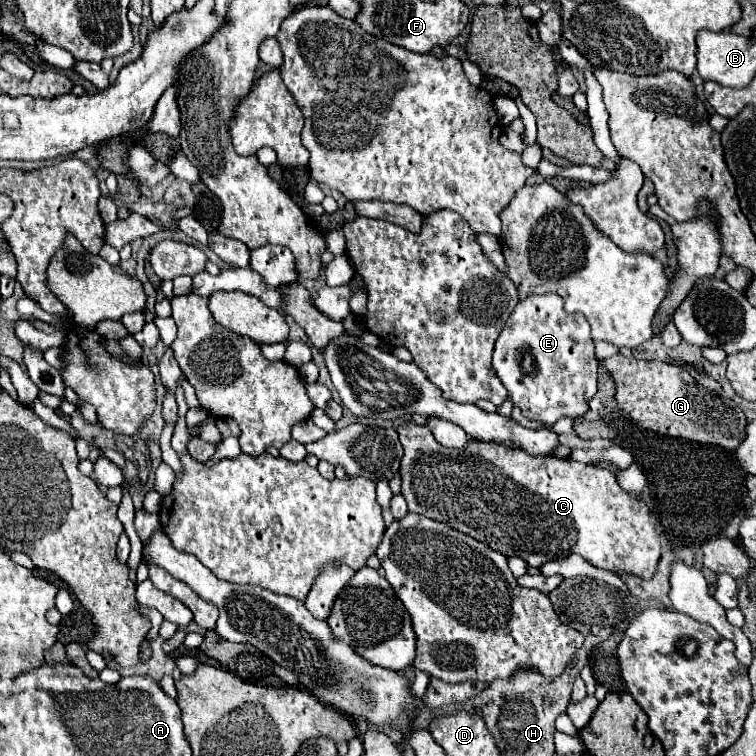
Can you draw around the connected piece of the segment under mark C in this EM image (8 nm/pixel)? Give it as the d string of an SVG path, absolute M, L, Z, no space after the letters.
M412 420L410 422L404 422L402 426L398 426L398 434L400 434L400 444L404 448L404 456L402 456L402 466L400 466L400 474L402 474L402 496L406 498L408 502L408 512L414 512L414 514L422 514L426 518L432 518L432 520L438 520L438 522L444 522L480 542L486 542L490 548L494 548L496 552L504 554L504 556L516 556L522 558L526 564L530 566L536 566L540 568L546 560L554 560L554 558L564 558L566 554L578 554L582 556L588 564L596 566L596 568L602 568L602 570L610 570L610 572L624 572L624 574L634 574L638 578L644 578L644 580L650 580L656 572L656 566L658 566L658 560L660 560L660 554L662 554L662 544L660 544L660 536L656 532L656 526L652 524L652 518L650 518L650 508L646 508L648 504L640 500L640 496L636 492L626 492L618 486L616 478L610 474L610 470L606 468L598 468L598 466L592 466L592 464L580 464L572 458L556 458L556 456L530 456L528 452L524 450L512 450L512 448L502 448L498 444L492 444L492 442L470 442L462 452L454 452L452 448L442 448L432 432L424 426L416 426Z

